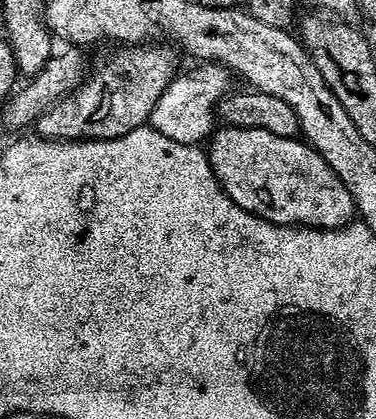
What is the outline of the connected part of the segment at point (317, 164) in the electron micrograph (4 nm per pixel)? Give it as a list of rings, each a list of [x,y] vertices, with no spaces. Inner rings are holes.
[[[228,125],[209,138],[208,156],[222,190],[241,209],[266,221],[277,225],[336,229],[355,216],[352,195],[322,155],[314,152],[305,140]]]

